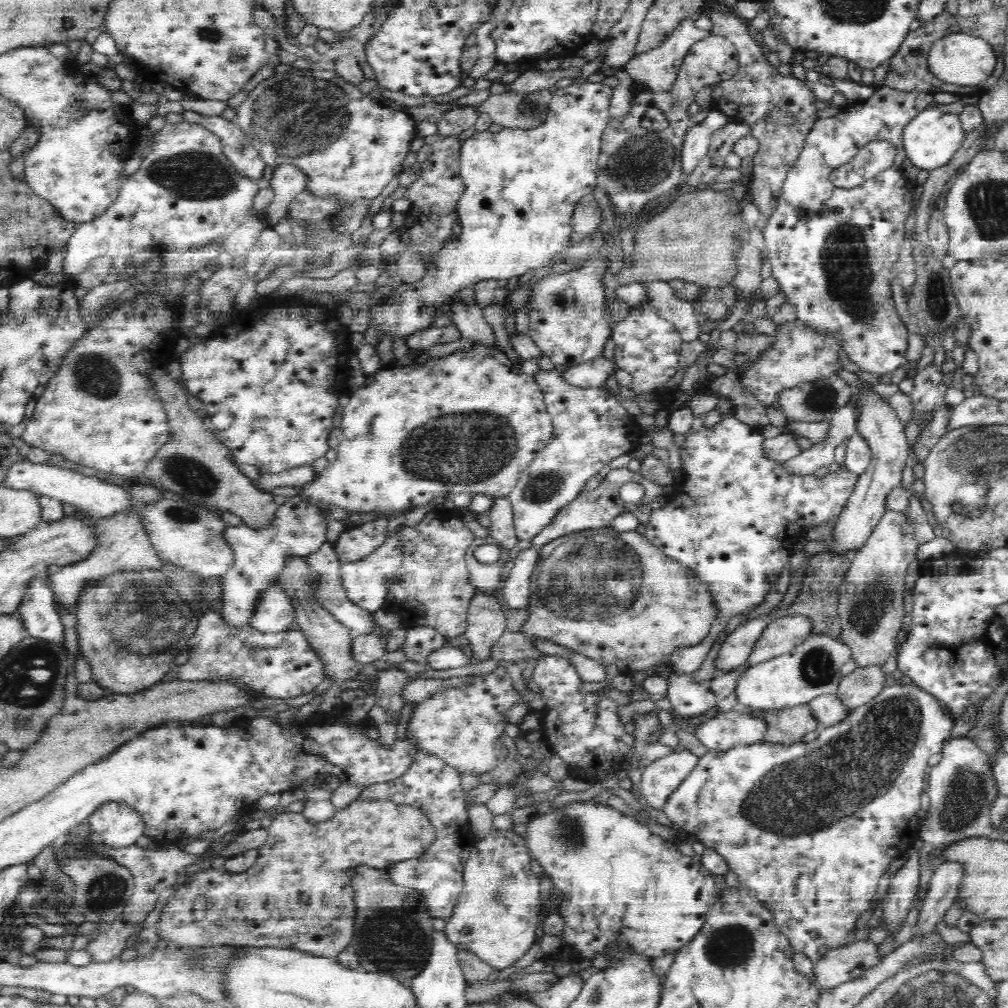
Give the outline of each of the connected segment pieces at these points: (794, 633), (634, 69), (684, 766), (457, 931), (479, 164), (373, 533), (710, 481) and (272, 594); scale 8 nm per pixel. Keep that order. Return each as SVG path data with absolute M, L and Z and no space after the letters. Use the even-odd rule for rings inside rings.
M802 614L777 619L756 642L748 658L749 665L792 650L796 644L804 642L813 633L814 626L813 619Z
M696 14L684 15L671 30L665 41L656 46L656 48L650 48L648 52L640 51L636 53L624 66L626 74L630 74L635 82L642 82L652 89L666 89L674 82L678 69L682 64L682 60L688 49L694 42L704 38L711 34L709 30L703 30L697 28L694 23Z
M672 750L667 756L656 760L648 768L644 768L640 778L640 792L648 804L648 808L663 810L678 786L694 770L698 756L689 751L680 753Z
M512 829L492 830L482 838L476 839L469 846L469 858L464 867L464 886L453 906L448 920L446 932L456 946L473 952L482 962L494 968L494 972L506 970L514 966L525 952L538 942L536 928L540 918L541 904L544 894L540 892L540 878L532 872L530 850L526 841L513 833Z
M598 82L570 83L562 88L554 88L553 95L547 110L546 118L535 127L503 127L498 132L476 131L461 147L459 174L462 176L466 186L466 195L459 204L459 222L462 226L461 234L454 240L449 241L446 250L440 250L438 262L432 269L428 269L427 276L418 283L404 283L400 288L394 289L392 295L384 304L376 304L369 308L372 320L376 326L384 326L388 333L394 335L394 340L399 337L408 338L418 327L432 324L432 320L443 310L445 300L456 290L462 289L468 284L476 284L484 279L511 279L512 277L521 277L526 273L538 271L540 268L548 268L558 262L558 256L574 246L574 219L578 200L593 192L597 186L598 156L600 155L602 130L606 122L610 119L609 104L613 96L613 88ZM441 307L440 312L436 308Z
M381 522L364 523L357 527L346 527L336 540L336 552L338 558L344 562L363 560L376 552L388 539L385 528L392 523Z
M736 418L689 434L680 448L688 482L663 507L652 511L642 532L666 555L684 562L686 566L698 566L694 572L698 572L698 577L708 583L723 616L752 611L756 604L760 604L774 587L780 570L793 552L790 540L796 534L803 534L808 526L836 521L836 515L858 481L858 475L846 468L829 472L821 478L814 475L790 476L783 471L780 462L772 462L762 456L762 439L757 428Z
M278 586L270 588L257 607L253 628L266 634L289 629L295 620L293 605L285 592Z

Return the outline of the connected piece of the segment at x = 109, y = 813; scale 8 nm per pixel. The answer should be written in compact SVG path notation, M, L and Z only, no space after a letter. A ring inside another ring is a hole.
M106 799L89 816L88 821L112 848L128 848L145 834L146 823L136 807L118 799Z

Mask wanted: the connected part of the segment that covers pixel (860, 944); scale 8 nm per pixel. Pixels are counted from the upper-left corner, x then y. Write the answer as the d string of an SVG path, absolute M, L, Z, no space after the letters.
M856 937L843 945L828 949L813 965L816 984L822 990L840 986L845 982L864 976L868 970L878 966L887 955L880 950L880 944L874 944L871 939Z

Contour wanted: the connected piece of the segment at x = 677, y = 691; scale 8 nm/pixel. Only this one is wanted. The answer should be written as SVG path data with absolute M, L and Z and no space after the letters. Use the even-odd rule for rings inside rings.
M673 672L669 682L669 698L676 714L682 718L696 718L718 704L720 698L712 695L706 684L698 684L692 676L678 675Z

